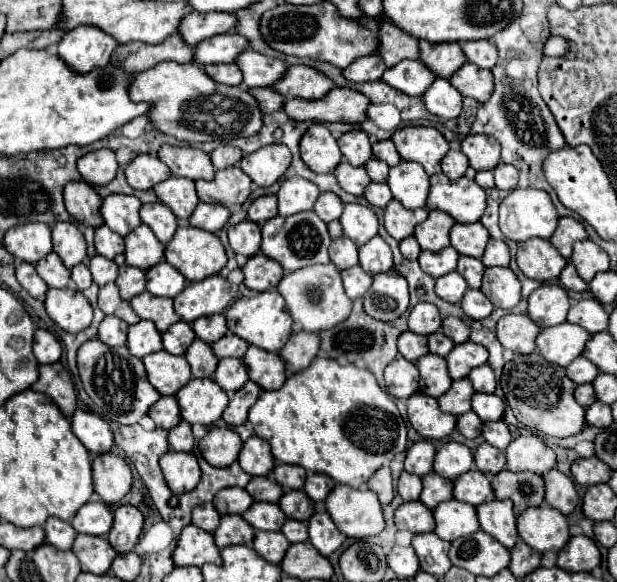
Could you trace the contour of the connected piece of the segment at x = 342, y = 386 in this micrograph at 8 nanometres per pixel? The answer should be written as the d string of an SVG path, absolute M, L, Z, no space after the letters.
M314 358L306 370L288 378L282 388L262 392L258 402L250 408L248 422L254 426L256 436L270 442L276 462L304 466L308 472L326 474L336 484L348 484L352 488L366 484L378 468L406 450L406 424L394 400L380 388L374 374L354 364L342 366L326 358Z

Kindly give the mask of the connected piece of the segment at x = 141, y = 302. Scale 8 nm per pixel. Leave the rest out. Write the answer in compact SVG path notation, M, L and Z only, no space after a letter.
M150 292L138 294L136 298L130 300L134 312L144 318L144 320L152 320L158 328L158 332L166 332L168 326L172 326L174 322L178 322L178 314L174 312L174 304L172 298L158 298L152 296Z

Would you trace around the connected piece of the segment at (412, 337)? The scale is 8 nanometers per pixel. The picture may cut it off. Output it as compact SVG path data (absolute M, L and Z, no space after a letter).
M404 332L398 338L398 352L406 360L416 362L420 356L428 354L428 338L426 336L418 336L414 332Z

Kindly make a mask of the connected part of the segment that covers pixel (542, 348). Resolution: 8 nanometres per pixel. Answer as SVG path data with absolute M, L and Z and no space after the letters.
M564 322L552 328L544 328L536 338L536 346L546 360L566 368L576 356L582 354L588 338L590 334L582 326Z

